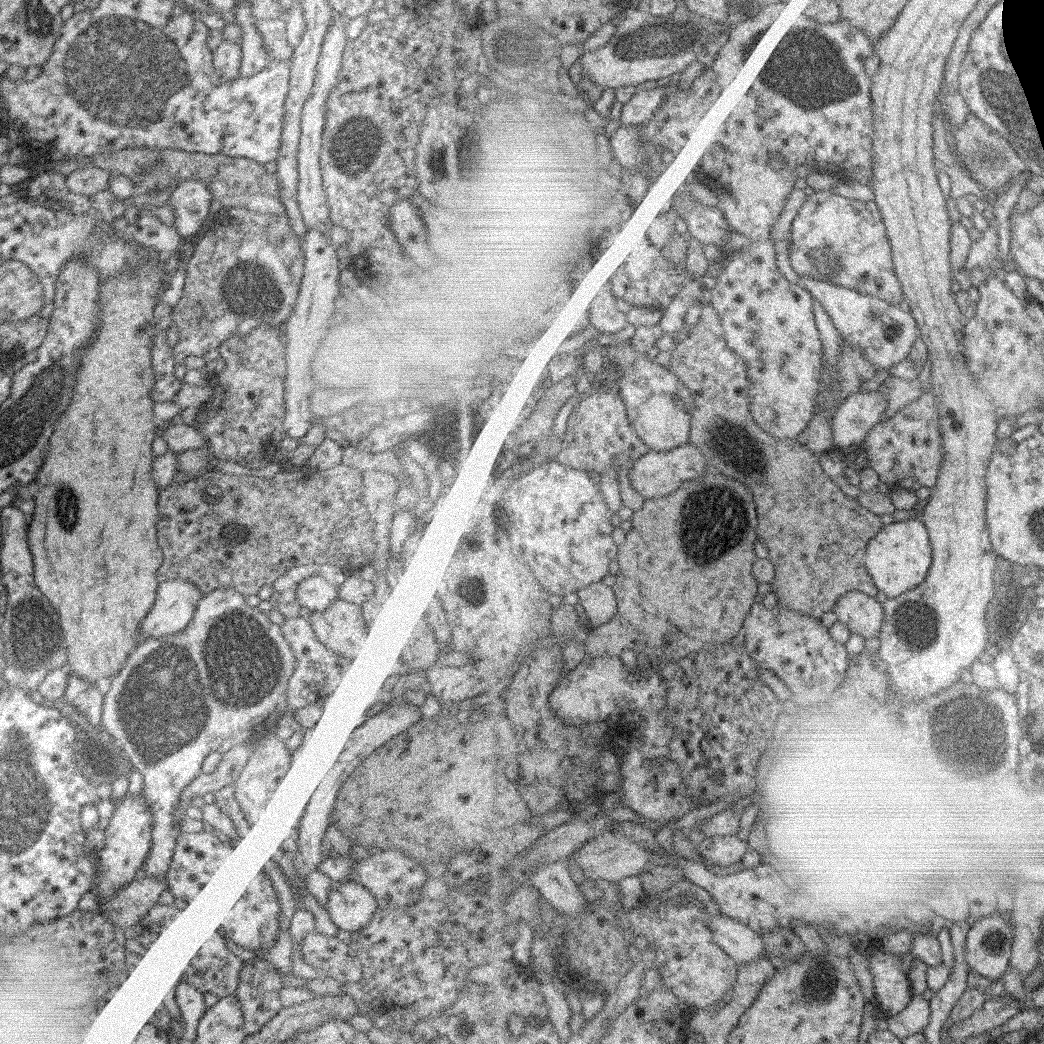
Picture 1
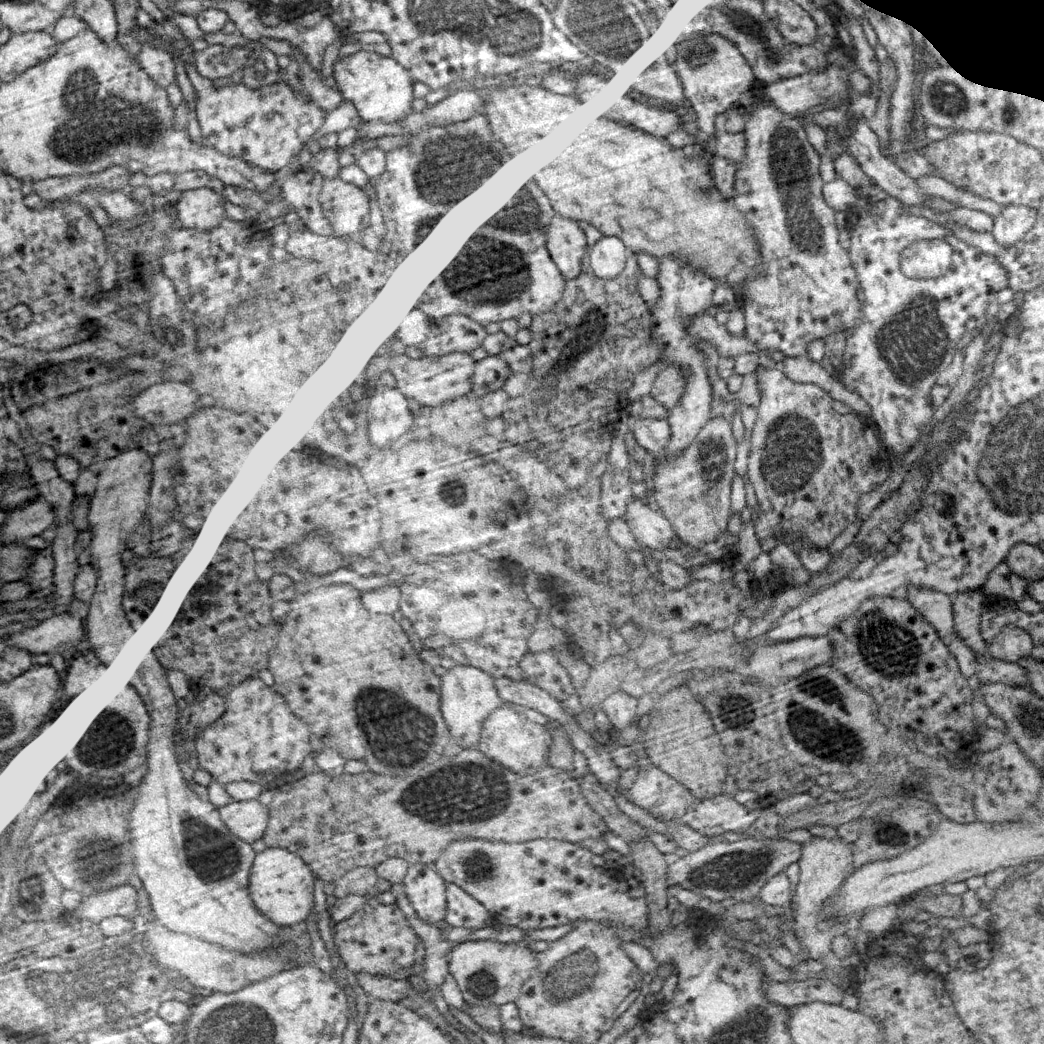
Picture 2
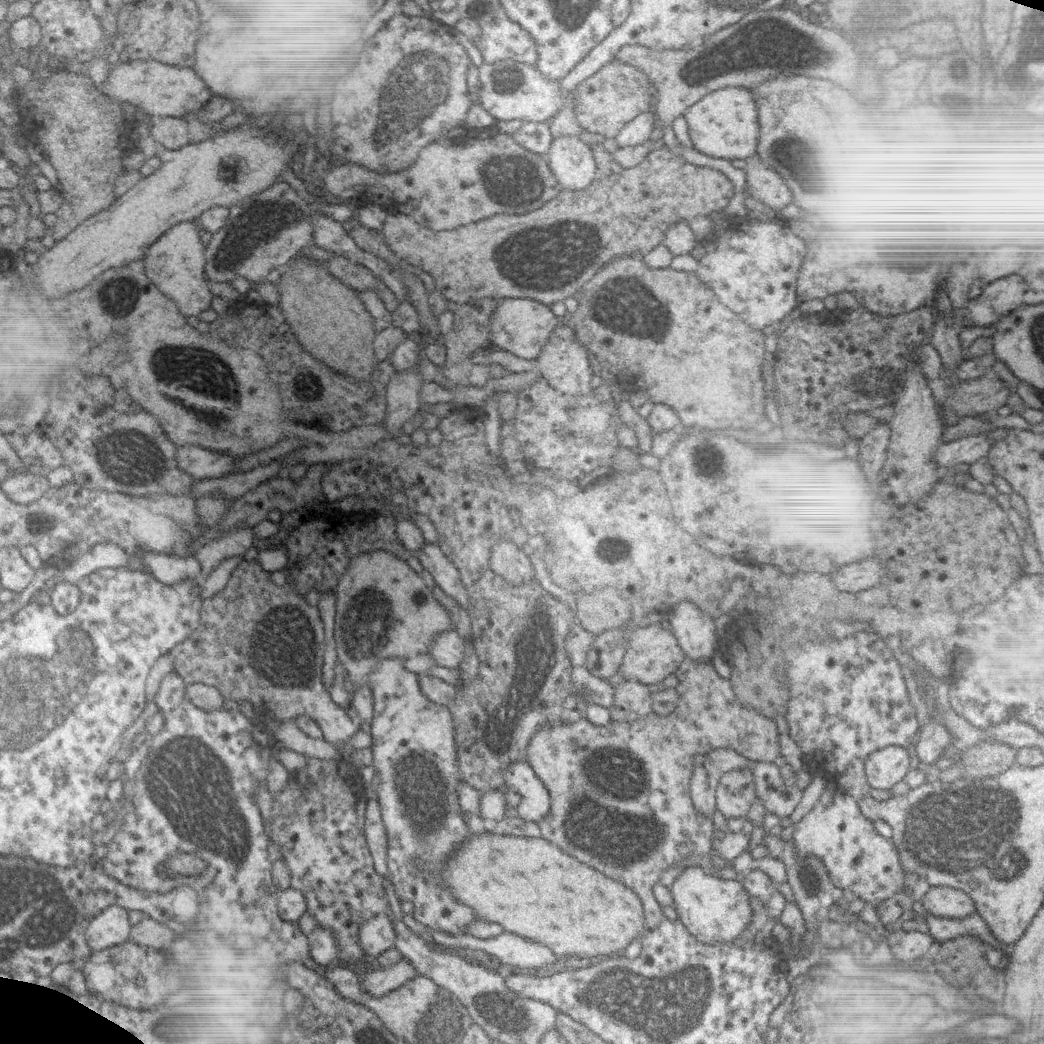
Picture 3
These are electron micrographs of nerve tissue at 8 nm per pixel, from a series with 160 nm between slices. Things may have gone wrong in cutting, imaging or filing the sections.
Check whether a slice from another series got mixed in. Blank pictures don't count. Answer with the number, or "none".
none

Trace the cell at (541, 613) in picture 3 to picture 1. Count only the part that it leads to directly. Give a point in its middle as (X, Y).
(262, 527)

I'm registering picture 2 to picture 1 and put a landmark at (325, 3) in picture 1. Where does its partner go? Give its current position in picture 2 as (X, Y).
(1012, 666)

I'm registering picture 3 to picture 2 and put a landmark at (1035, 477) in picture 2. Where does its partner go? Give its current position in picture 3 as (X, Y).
(32, 662)

